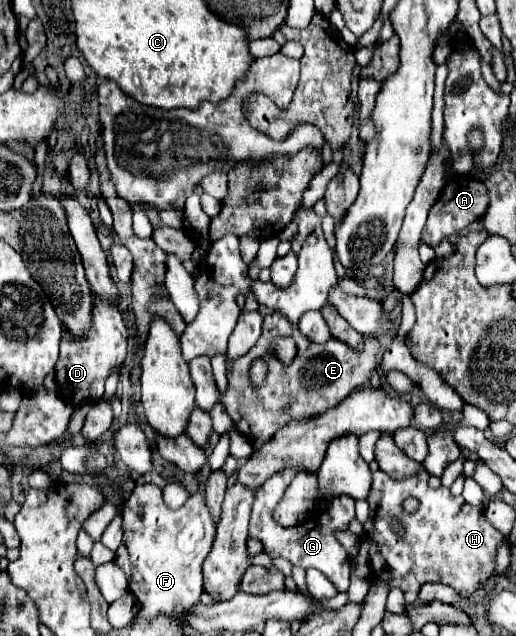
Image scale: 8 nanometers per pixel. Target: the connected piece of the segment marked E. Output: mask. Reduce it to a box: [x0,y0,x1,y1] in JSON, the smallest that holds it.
[221,314,381,450]

